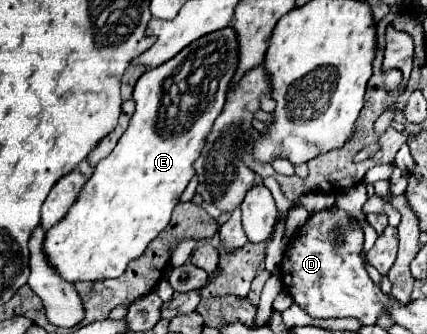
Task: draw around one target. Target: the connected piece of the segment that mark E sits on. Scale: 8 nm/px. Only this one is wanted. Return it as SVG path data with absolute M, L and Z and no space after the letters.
M228 26L194 40L170 62L150 68L140 76L132 94L136 112L132 114L128 130L118 140L116 148L96 164L92 178L84 184L78 200L72 204L64 220L46 232L44 252L66 282L120 276L128 262L142 256L146 246L170 224L174 206L180 202L184 188L196 174L192 164L200 158L214 120L224 108L226 92L238 70L238 58L238 34Z

